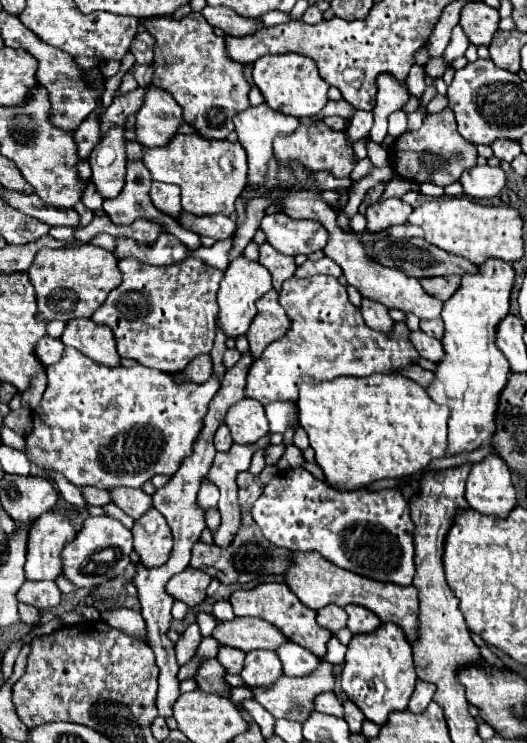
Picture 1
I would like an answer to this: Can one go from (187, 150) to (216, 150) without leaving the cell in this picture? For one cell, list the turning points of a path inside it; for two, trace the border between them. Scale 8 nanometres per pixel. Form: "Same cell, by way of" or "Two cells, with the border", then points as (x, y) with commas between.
Same cell, by way of (202, 156)

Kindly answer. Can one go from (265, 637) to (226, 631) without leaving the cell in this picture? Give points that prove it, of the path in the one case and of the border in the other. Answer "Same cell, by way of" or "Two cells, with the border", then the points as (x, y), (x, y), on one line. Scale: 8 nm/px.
Same cell, by way of (246, 632)

